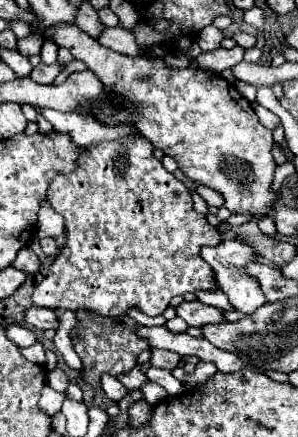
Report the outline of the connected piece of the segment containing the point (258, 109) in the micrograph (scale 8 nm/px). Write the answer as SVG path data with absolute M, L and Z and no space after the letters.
M257 101L253 103L253 109L255 109L255 113L257 113L257 117L259 117L259 121L267 127L267 129L275 129L277 125L279 125L279 117L275 115L275 113L271 113L269 109L265 109L265 107L261 107Z

